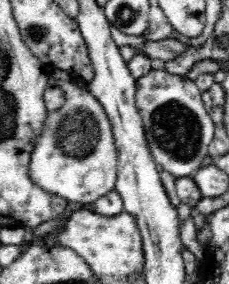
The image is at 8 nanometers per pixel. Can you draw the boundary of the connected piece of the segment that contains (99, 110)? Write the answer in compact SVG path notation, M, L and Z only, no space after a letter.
M49 75L48 84L60 84L64 93L63 103L55 109L45 112L38 134L34 139L34 146L28 155L26 174L28 180L40 191L64 199L68 203L91 205L101 196L112 192L118 180L118 155L113 130L108 115L102 103L94 96L88 88L78 87L72 81L62 81Z

